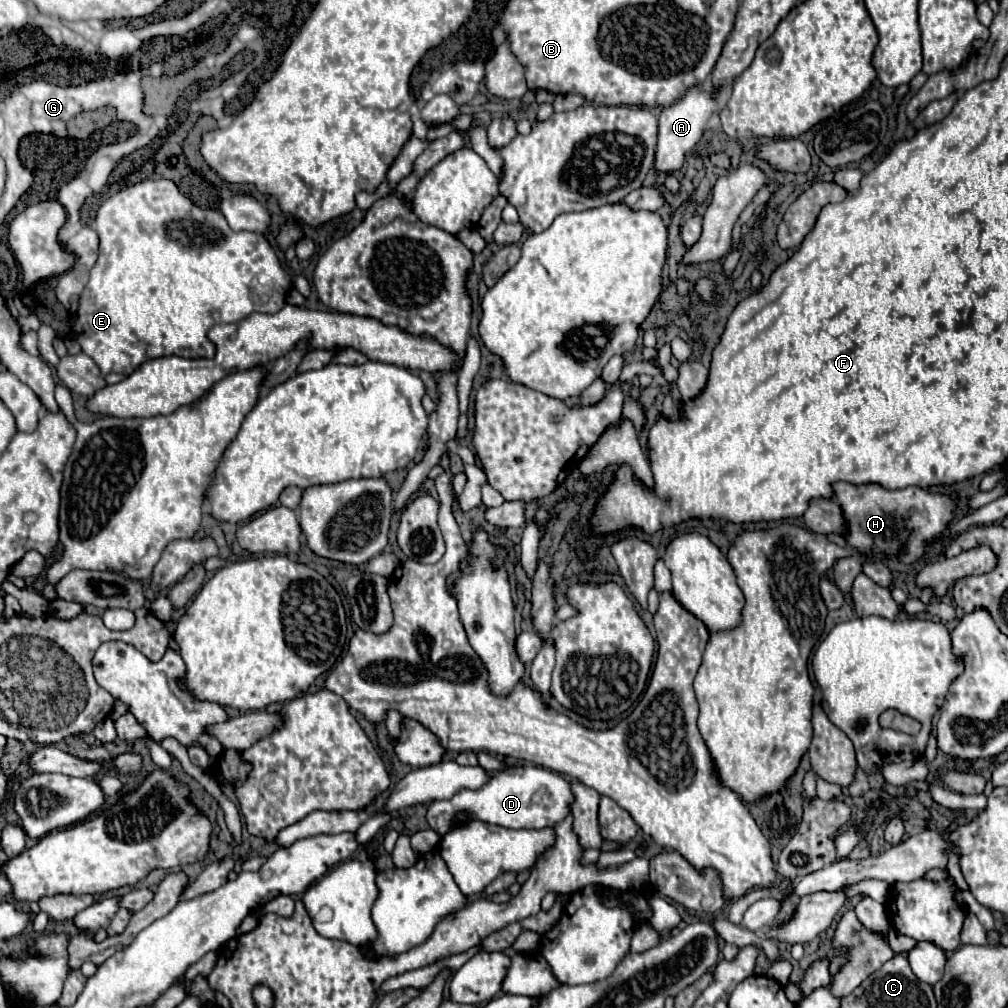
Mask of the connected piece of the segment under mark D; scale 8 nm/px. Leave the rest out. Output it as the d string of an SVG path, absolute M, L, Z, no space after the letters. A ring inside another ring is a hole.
M510 767L492 775L492 779L476 791L464 789L456 793L452 799L434 801L428 807L428 823L438 833L444 835L454 827L454 815L458 811L466 811L468 819L480 819L492 825L500 825L506 829L544 829L558 825L566 815L570 815L574 805L574 793L570 789L570 781L556 771L548 771L544 767Z

